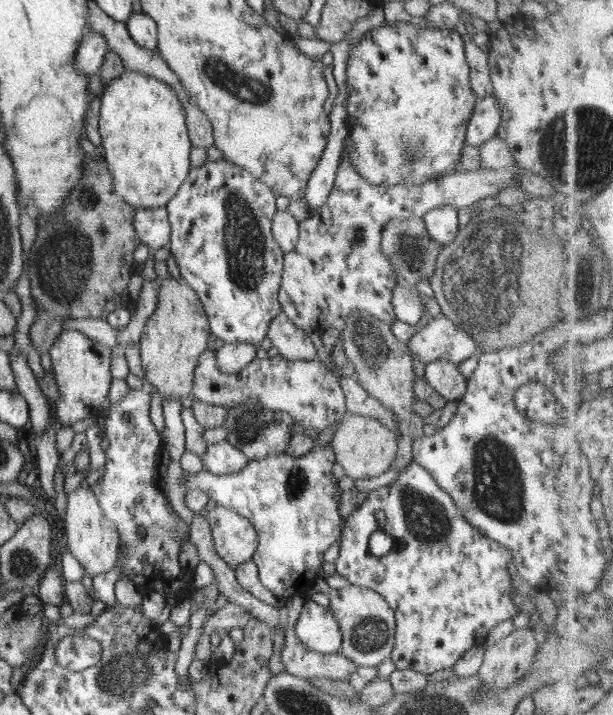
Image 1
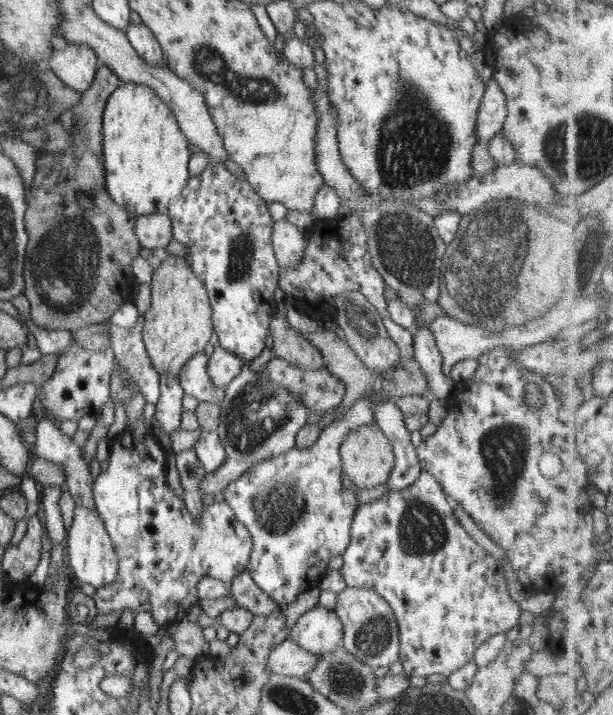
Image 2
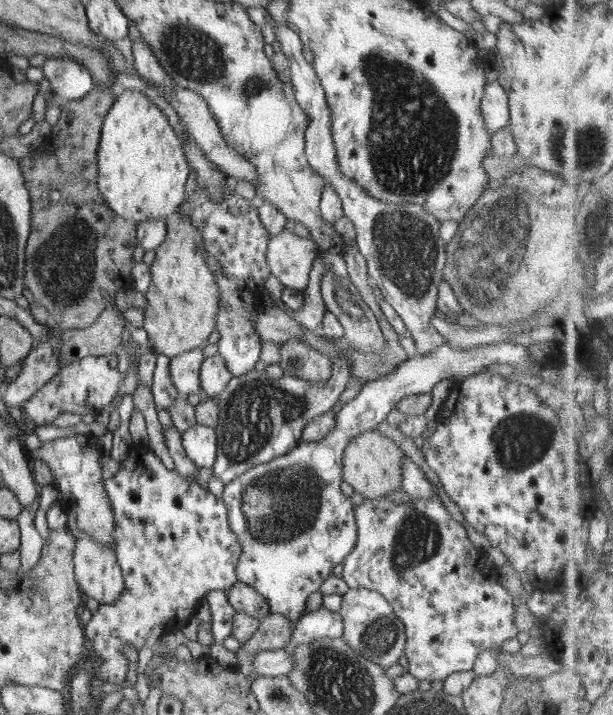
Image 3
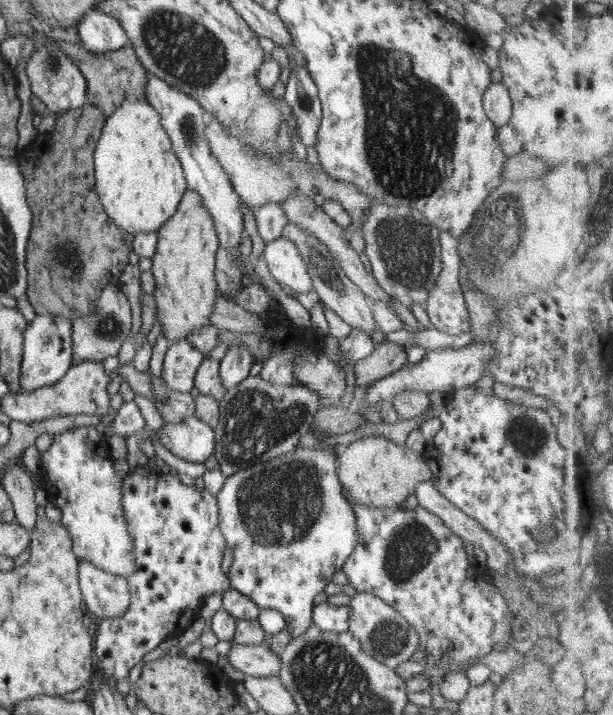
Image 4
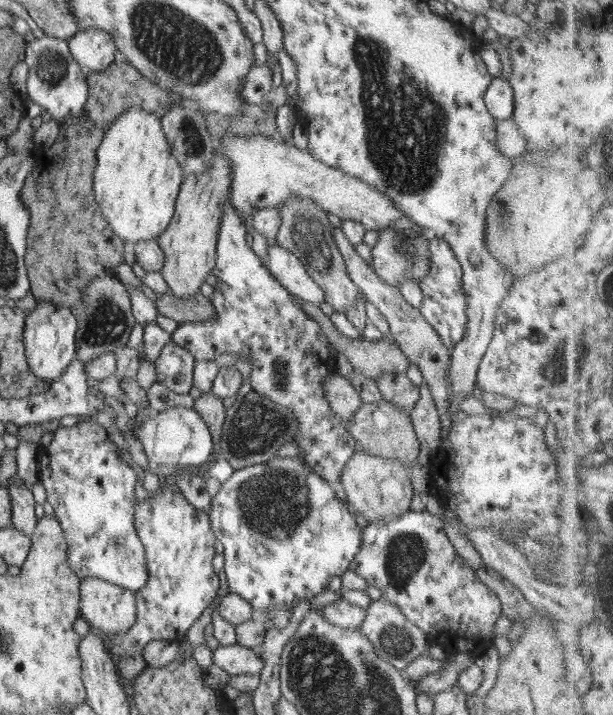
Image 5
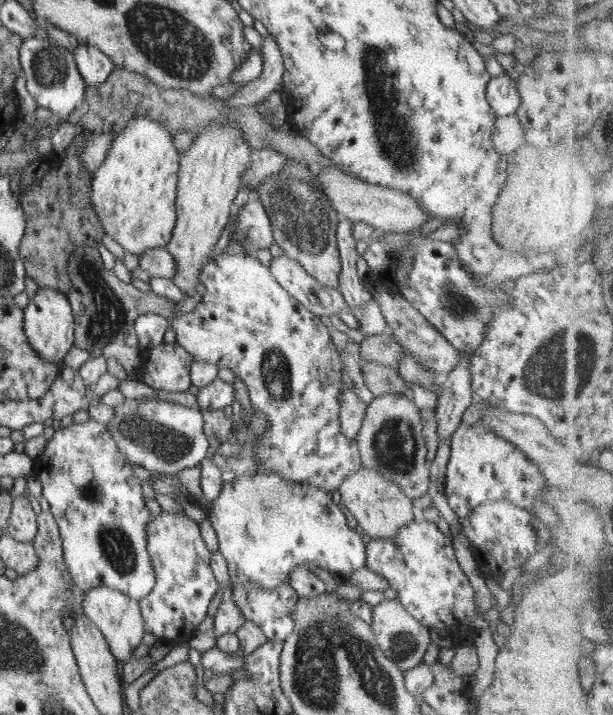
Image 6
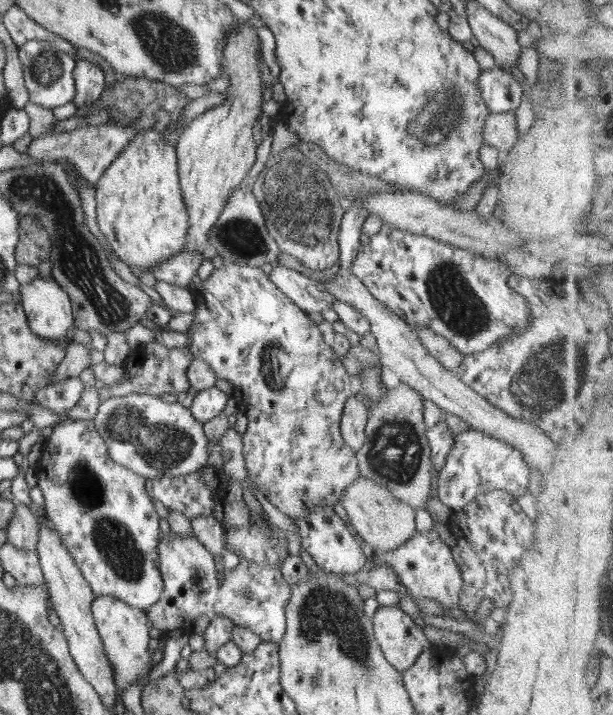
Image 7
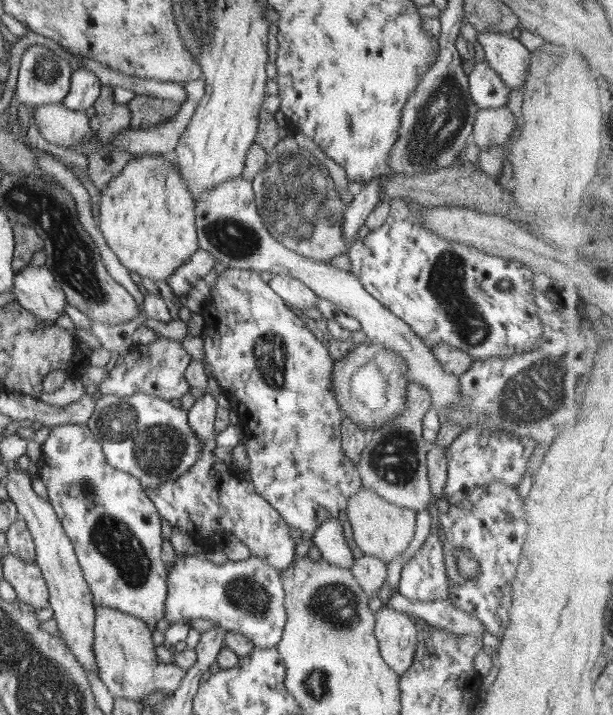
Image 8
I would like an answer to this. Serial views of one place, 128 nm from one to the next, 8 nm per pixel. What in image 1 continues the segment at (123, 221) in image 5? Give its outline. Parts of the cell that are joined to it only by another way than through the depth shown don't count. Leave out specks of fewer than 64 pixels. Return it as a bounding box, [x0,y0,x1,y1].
[99,70,193,210]

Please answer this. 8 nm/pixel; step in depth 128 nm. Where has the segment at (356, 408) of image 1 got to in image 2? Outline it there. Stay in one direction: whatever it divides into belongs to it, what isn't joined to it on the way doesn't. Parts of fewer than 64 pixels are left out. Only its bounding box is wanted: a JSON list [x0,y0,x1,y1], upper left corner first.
[373,401,423,490]

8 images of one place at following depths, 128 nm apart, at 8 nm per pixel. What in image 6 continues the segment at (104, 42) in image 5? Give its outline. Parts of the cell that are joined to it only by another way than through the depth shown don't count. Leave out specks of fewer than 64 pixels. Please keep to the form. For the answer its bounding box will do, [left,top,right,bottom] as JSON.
[72,42,112,87]

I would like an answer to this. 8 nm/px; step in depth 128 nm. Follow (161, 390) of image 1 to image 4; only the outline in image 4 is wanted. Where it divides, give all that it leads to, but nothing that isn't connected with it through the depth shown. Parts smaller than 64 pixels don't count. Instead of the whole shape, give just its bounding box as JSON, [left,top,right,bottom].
[151,189,219,344]

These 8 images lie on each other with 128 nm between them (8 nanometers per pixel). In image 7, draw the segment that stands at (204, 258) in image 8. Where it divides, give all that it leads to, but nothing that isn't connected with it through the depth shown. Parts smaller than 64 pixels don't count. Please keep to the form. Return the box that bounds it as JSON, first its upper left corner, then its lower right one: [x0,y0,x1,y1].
[151,251,204,288]

